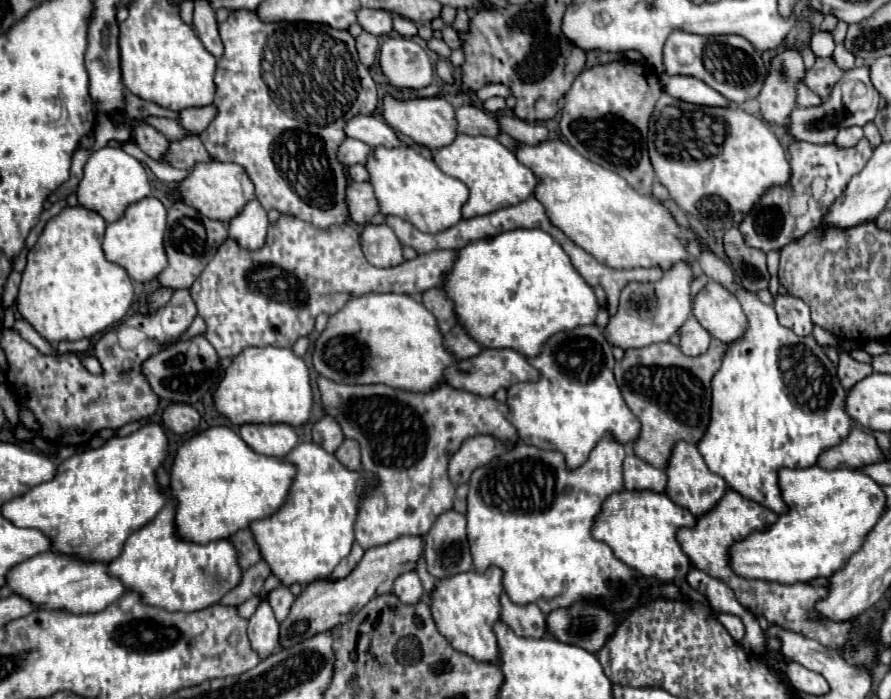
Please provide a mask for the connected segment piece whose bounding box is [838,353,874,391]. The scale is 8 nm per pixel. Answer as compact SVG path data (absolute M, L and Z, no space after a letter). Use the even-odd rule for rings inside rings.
M840 353L840 361L838 361L838 379L842 383L842 387L848 391L854 383L858 383L860 379L868 377L872 371L872 367L868 363L858 363L854 361L848 353Z

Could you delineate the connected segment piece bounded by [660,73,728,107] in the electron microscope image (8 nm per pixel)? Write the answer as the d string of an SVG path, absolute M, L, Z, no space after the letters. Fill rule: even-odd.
M666 73L660 75L662 89L682 101L694 103L694 105L708 105L708 107L728 107L728 99L720 95L716 89L708 87L704 81L696 77L670 77Z

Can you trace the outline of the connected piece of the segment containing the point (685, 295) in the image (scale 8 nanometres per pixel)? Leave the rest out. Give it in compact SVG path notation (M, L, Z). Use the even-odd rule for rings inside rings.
M678 261L656 283L638 283L638 281L628 283L620 295L618 313L610 319L610 323L602 329L602 333L608 337L612 345L622 347L624 351L668 341L682 327L682 323L688 319L692 311L690 299L692 281L694 281L692 263Z

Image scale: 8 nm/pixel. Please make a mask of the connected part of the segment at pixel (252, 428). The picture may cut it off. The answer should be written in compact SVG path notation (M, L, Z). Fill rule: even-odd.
M242 425L240 437L244 443L260 455L284 457L296 443L298 435L292 425Z

